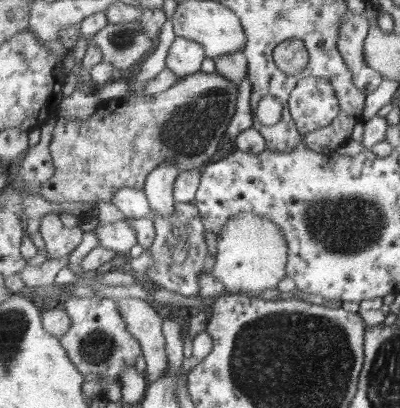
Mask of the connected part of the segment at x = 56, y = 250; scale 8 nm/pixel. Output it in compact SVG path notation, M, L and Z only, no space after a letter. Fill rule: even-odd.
M46 214L41 219L39 232L44 239L47 255L61 258L71 254L83 240L83 230L79 225L66 228L59 215Z

